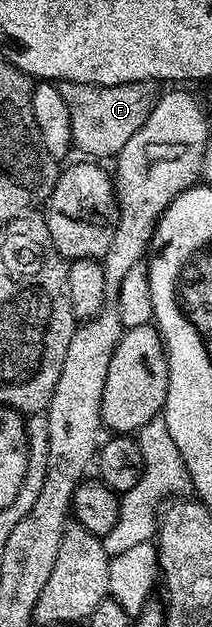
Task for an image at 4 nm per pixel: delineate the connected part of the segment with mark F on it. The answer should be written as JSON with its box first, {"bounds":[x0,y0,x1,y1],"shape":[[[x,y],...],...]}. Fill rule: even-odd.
{"bounds":[57,81,159,160],"shape":[[[151,81],[151,82],[128,82],[127,84],[115,84],[114,86],[92,86],[91,84],[79,84],[78,82],[59,82],[57,83],[57,87],[59,88],[59,92],[63,92],[63,100],[67,103],[67,109],[69,114],[71,115],[71,136],[73,137],[73,145],[79,151],[82,150],[82,155],[88,156],[90,159],[93,160],[105,160],[101,158],[109,158],[112,159],[116,154],[120,152],[123,148],[123,144],[127,144],[127,140],[131,140],[131,136],[135,136],[135,132],[139,132],[139,128],[143,128],[143,120],[147,120],[147,116],[151,116],[151,108],[155,108],[155,104],[157,103],[159,97],[159,86],[158,83]]]}

